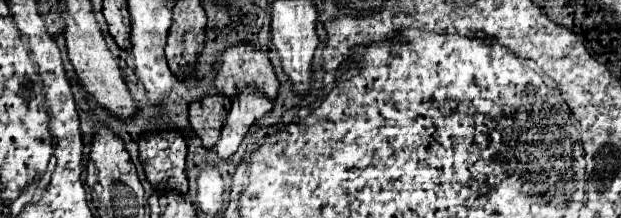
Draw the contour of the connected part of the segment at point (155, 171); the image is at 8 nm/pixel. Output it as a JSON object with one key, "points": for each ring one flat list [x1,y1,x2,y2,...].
{"points":[[151,132,143,136,139,140,139,156,145,176,153,186,165,182,169,190,187,194,187,146,179,132]]}

